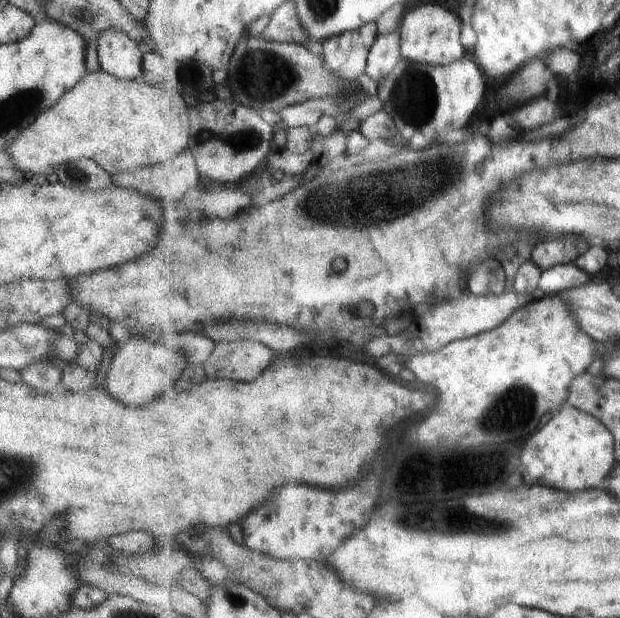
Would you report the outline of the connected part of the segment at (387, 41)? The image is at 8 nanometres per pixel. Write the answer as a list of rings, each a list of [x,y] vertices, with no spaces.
[[[401,31],[390,34],[379,33],[376,44],[369,54],[367,74],[376,81],[382,82],[390,72],[396,70],[401,59]]]

